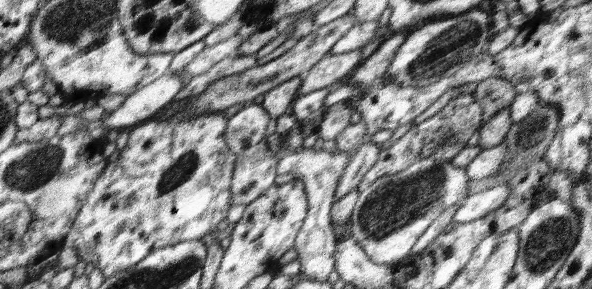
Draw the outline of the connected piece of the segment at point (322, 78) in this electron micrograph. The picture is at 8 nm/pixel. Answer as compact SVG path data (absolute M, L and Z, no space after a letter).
M362 48L347 51L347 53L327 54L319 59L309 71L303 75L302 87L297 90L297 98L328 88L335 82L349 76L349 73L357 67L361 59Z

